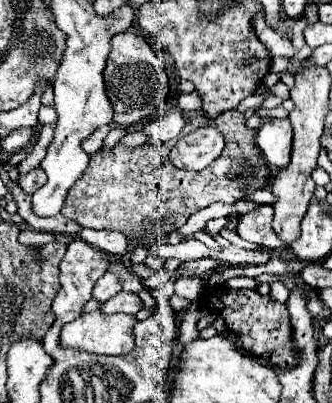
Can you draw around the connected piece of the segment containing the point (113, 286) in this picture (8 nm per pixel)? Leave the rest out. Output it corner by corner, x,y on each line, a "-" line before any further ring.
105,273
97,283
95,283
95,289
93,289
93,299
97,299
97,301
107,301
107,299
111,299
113,295
117,295
121,291
121,285
119,285
119,281
117,281
117,277
113,275
113,273

